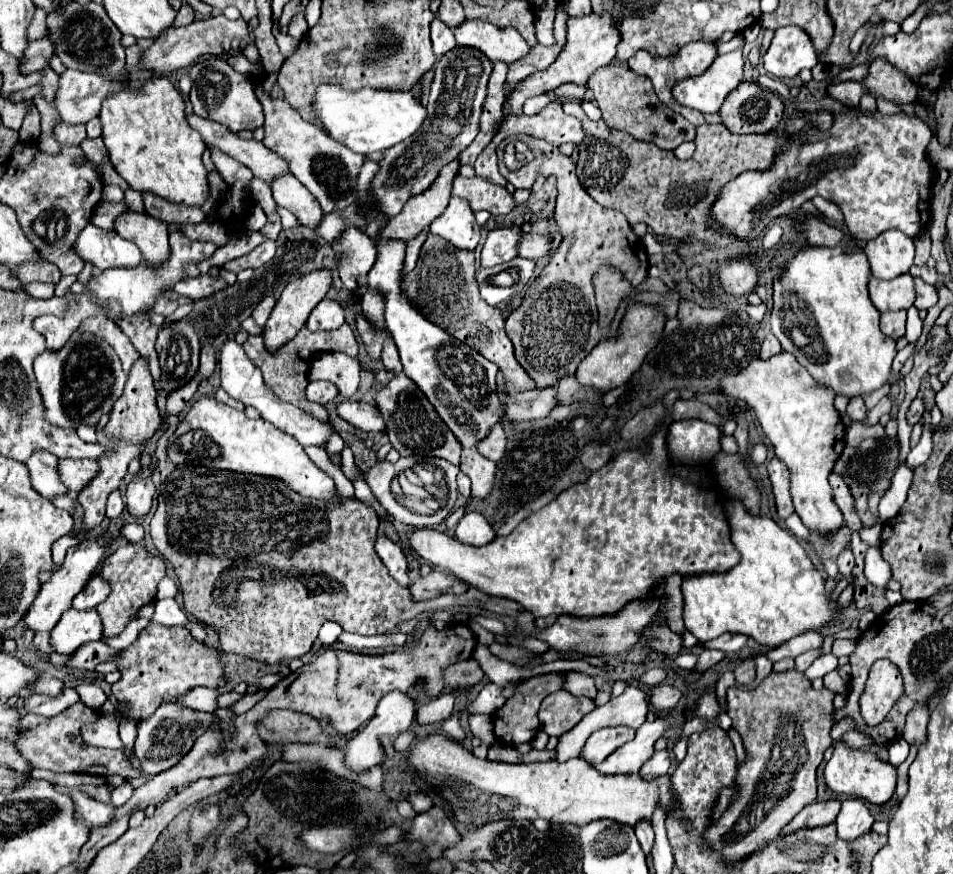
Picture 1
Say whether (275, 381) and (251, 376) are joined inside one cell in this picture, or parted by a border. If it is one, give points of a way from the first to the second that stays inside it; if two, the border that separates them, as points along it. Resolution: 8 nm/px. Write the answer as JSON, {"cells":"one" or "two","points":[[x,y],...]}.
{"cells":"two","points":[[242,345],[249,360],[261,370],[265,386],[277,398],[286,401],[286,403],[297,405],[301,410],[313,415],[320,421],[328,422]]}

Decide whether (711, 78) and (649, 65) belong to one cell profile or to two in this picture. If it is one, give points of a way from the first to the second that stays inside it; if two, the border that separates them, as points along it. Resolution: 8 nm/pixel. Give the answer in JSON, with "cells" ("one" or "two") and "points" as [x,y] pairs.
{"cells":"two","points":[[704,115],[704,113],[698,110],[681,106],[678,102],[675,102],[671,90],[675,82],[703,74],[718,55]]}

